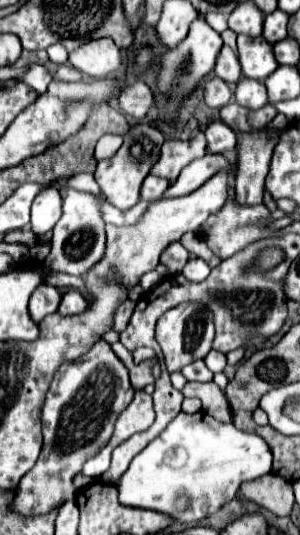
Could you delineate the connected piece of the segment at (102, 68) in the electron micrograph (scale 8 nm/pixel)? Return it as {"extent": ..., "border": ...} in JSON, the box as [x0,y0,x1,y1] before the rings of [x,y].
{"extent":[68,37,122,79],"border":[[[104,37],[80,45],[76,51],[70,53],[68,61],[80,73],[102,79],[122,65],[122,53],[112,39]]]}

